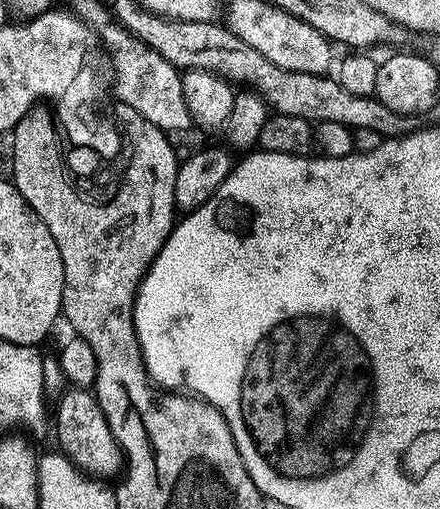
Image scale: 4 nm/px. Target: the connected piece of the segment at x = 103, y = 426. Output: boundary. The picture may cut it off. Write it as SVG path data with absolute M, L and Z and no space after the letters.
M66 388L57 402L58 442L62 445L61 453L79 469L92 476L106 476L102 474L112 474L117 468L119 471L122 462L121 450L93 393L86 388Z

